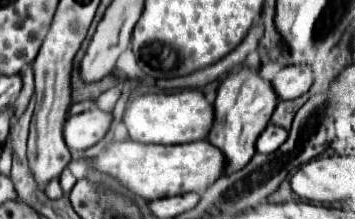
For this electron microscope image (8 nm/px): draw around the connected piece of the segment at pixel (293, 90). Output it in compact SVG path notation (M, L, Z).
M297 64L297 66L287 66L277 76L271 80L277 96L281 100L293 100L309 92L309 88L315 82L313 68L307 64Z

